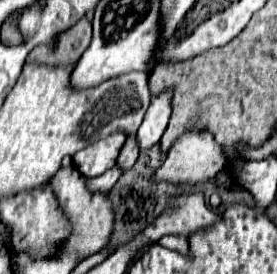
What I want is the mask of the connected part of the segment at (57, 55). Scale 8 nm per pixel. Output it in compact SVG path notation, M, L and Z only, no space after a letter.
M86 17L66 29L62 37L58 37L58 45L50 49L50 45L38 45L30 55L28 61L38 61L38 63L48 63L48 65L68 65L76 63L86 47L90 45L92 39L92 25Z

